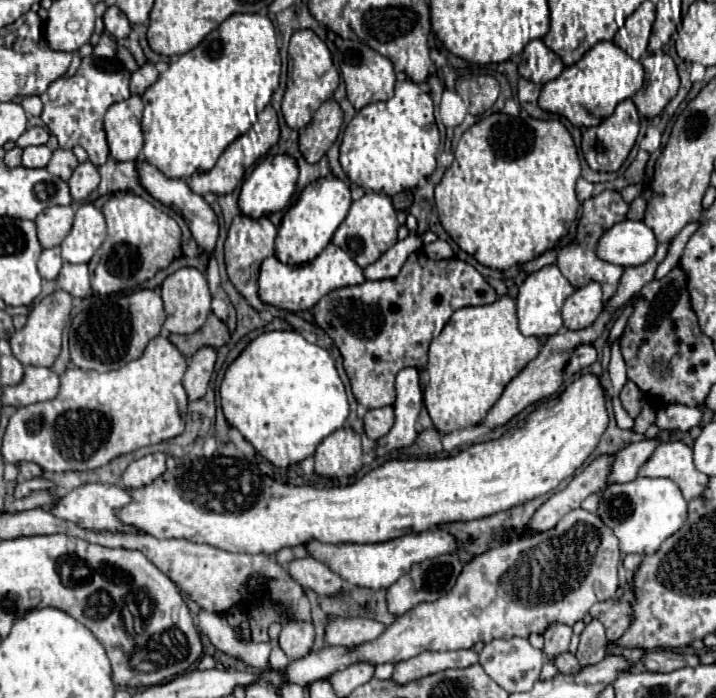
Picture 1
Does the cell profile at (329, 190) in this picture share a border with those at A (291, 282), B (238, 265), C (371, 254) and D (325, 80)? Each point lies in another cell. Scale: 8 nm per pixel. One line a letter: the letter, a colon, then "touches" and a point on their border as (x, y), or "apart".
A: touches (301, 263)
B: touches (274, 241)
C: touches (341, 222)
D: apart

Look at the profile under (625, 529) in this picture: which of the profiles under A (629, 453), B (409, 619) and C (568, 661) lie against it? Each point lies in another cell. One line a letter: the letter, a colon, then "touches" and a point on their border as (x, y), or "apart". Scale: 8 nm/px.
A: touches (624, 482)
B: touches (612, 531)
C: apart

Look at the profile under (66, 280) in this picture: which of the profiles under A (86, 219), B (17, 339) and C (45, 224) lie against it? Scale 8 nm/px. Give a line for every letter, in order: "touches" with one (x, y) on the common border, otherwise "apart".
A: touches (76, 263)
B: touches (66, 292)
C: apart

